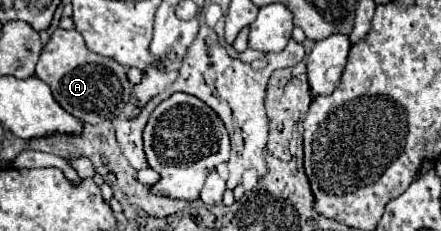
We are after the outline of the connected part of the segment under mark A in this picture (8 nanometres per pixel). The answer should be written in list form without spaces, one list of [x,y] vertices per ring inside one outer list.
[[[55,29],[49,43],[43,47],[41,59],[37,63],[37,77],[51,87],[55,101],[67,113],[91,125],[117,117],[127,105],[133,89],[133,85],[127,81],[125,69],[117,61],[89,51],[81,33],[75,29]]]

